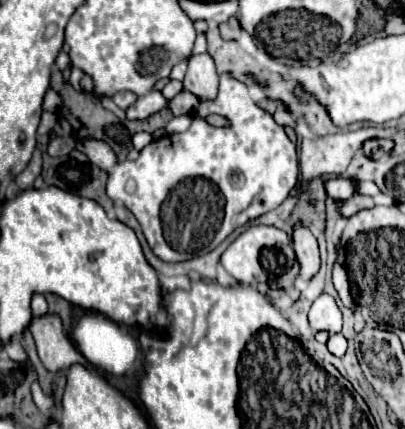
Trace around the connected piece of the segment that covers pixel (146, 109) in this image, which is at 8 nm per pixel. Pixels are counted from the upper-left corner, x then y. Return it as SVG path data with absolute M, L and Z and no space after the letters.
M150 91L148 95L138 97L138 101L126 111L128 119L146 119L158 111L162 111L168 105L164 95L160 91Z

